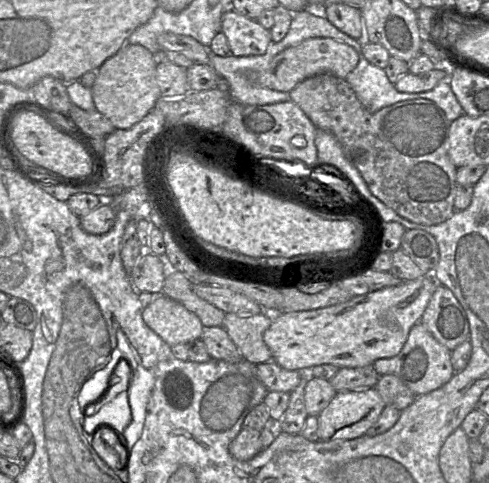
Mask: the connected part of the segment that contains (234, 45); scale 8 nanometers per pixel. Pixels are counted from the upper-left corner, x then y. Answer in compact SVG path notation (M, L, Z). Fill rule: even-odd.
M233 9L222 15L221 32L227 38L230 54L234 56L262 55L272 41L270 30Z

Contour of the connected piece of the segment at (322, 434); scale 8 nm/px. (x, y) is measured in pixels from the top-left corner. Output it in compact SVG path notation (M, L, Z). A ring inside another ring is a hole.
M375 387L337 392L317 416L319 440L347 440L365 435L378 420L385 406L385 402Z

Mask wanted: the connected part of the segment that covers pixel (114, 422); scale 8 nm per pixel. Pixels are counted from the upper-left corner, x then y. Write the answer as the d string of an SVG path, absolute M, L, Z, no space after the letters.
M130 373L126 374L127 388L116 395L107 404L101 406L97 413L86 416L84 431L89 434L90 422L98 422L99 427L112 425L109 430L119 438L119 442L127 450L128 444L124 437L124 430L131 422L131 407L129 403L128 389L130 388Z

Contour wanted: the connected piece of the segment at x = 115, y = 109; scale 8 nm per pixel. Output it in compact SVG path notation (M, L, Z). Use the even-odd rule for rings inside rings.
M139 44L121 47L116 54L107 58L96 71L91 87L96 110L105 116L115 129L129 129L141 121L161 97L156 79L158 58Z

